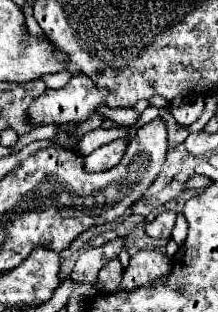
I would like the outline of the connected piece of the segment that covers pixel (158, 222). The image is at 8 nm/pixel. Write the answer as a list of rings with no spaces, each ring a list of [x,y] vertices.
[[[163,211],[159,213],[149,225],[147,231],[151,237],[159,239],[159,237],[171,237],[171,229],[175,225],[175,211]]]

